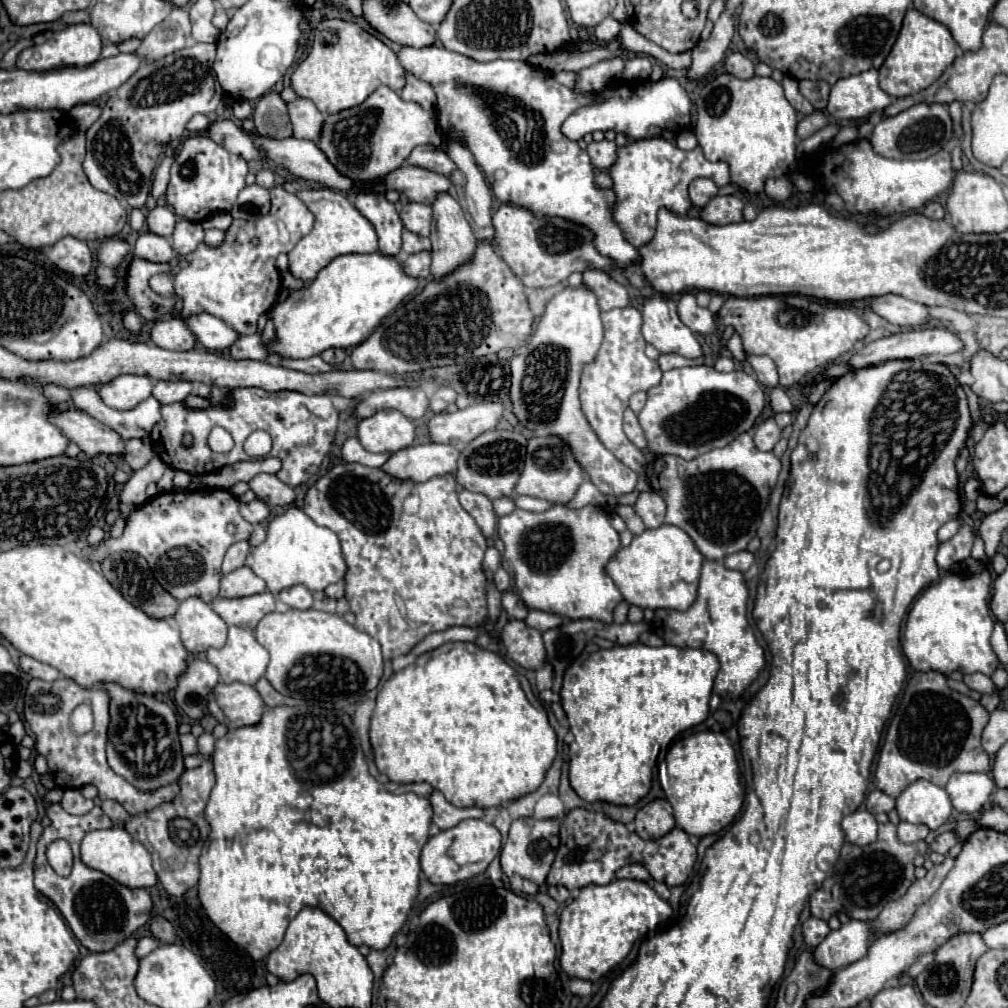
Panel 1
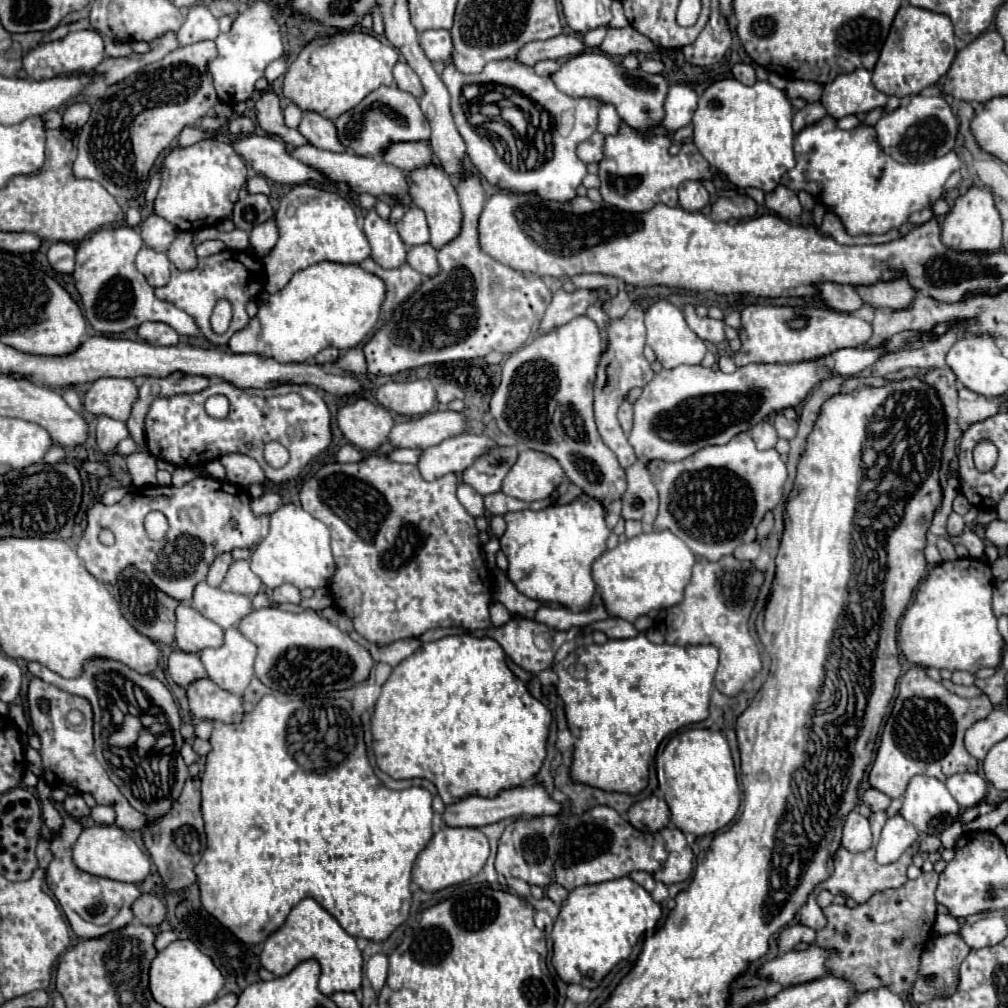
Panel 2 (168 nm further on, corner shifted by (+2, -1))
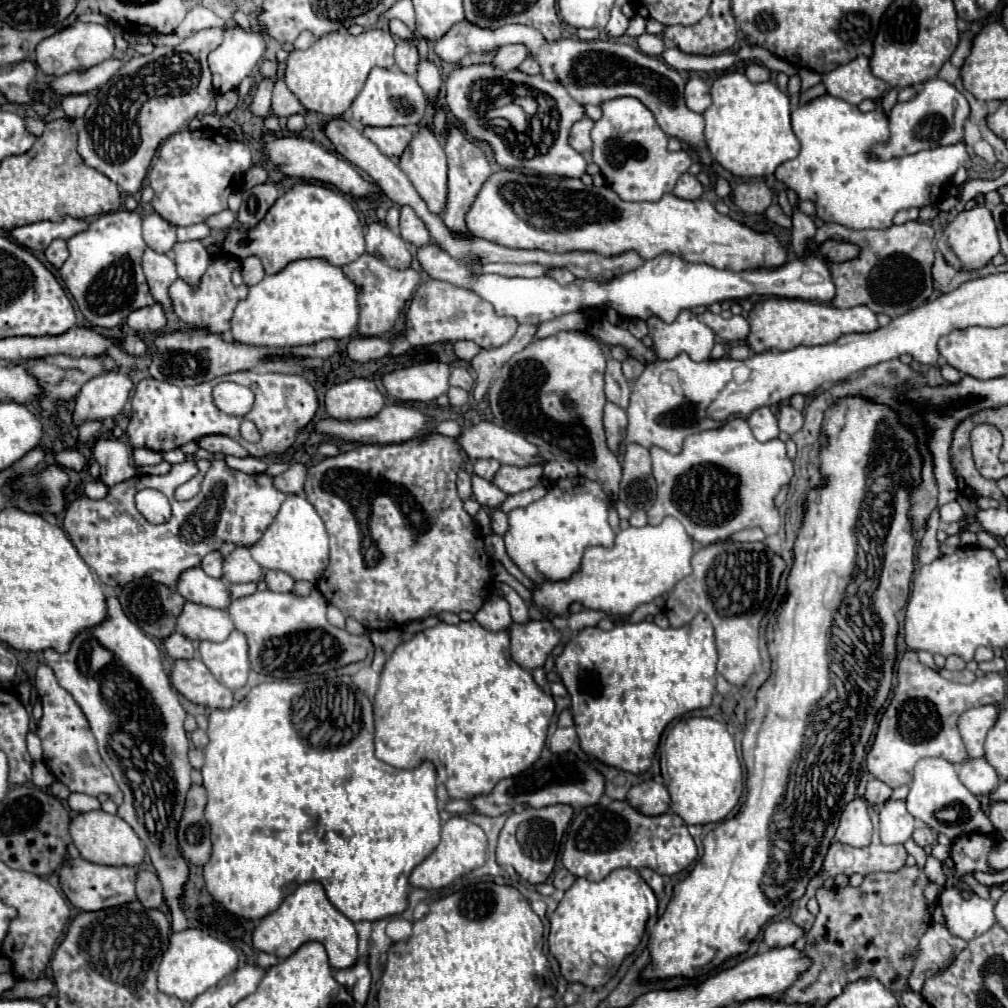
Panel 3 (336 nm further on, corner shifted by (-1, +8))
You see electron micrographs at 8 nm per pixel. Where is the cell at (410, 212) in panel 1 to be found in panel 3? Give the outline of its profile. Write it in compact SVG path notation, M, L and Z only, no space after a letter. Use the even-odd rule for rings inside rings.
M408 206L400 208L400 234L406 242L410 242L414 246L424 246L430 242L430 234L428 234L424 222Z

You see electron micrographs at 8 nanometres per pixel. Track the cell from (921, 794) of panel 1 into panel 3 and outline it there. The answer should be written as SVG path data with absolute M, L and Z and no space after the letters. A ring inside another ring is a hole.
M924 758L914 768L914 780L910 784L910 794L906 798L908 812L928 824L934 832L946 834L952 842L968 832L990 834L992 822L980 806L980 800L960 782L952 762L944 758Z

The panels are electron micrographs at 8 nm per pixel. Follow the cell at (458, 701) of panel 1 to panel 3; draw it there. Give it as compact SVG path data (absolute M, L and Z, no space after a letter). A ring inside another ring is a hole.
M468 620L468 622L458 622L458 624L446 624L446 622L438 622L432 628L424 628L420 630L416 636L412 636L406 642L400 642L394 652L390 654L390 658L386 660L382 672L380 672L380 684L378 684L378 692L374 698L374 722L376 722L376 758L394 766L394 768L414 768L418 766L422 760L430 760L436 770L438 770L438 778L440 782L446 786L450 798L476 798L482 794L490 794L494 790L494 786L508 778L508 776L516 776L520 772L524 772L524 768L530 768L538 758L540 752L546 744L546 734L548 734L548 726L554 714L554 700L550 694L546 694L532 678L532 672L518 666L512 658L510 658L510 634L506 630L500 632L490 632L486 628L482 628L476 620Z

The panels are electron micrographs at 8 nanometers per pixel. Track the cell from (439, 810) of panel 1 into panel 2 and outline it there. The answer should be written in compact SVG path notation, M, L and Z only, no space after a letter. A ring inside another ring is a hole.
M529 785L527 787L515 787L501 791L495 799L485 799L485 797L465 797L455 805L449 805L447 811L443 813L443 821L447 827L483 827L489 823L497 823L501 819L513 817L513 815L557 815L561 811L561 805L553 801L543 785Z

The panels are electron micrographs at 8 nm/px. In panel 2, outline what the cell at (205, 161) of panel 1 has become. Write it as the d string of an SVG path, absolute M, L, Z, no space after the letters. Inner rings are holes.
M203 139L185 149L173 149L163 161L161 189L155 197L155 213L177 225L181 231L197 231L213 227L233 211L241 185L247 181L245 161L229 143L219 139Z

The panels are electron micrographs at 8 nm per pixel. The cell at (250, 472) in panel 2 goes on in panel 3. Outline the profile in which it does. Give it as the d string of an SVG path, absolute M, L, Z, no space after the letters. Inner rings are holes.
M210 434L210 436L202 436L196 440L196 444L208 452L214 454L224 454L224 456L248 456L248 450L244 446L240 446L236 440L224 436L224 434Z

